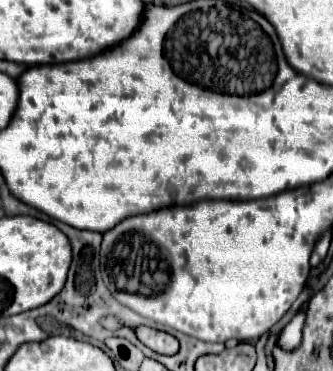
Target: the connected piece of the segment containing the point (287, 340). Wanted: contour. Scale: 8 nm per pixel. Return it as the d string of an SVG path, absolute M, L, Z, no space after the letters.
M301 309L279 333L277 337L277 347L281 347L283 351L293 351L301 345L301 337L303 337L303 325L305 325L305 315L307 309Z

